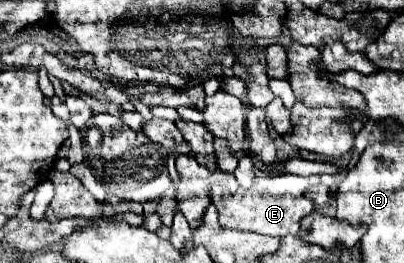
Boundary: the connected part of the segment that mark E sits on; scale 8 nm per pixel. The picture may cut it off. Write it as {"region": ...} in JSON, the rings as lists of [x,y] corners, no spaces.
{"region":[[[276,173],[276,193],[263,192],[257,194],[253,189],[239,189],[237,193],[225,195],[219,187],[211,189],[211,201],[219,211],[221,225],[235,225],[235,231],[253,231],[261,235],[297,235],[301,217],[315,211],[315,203],[304,197],[300,190],[298,175]]]}

